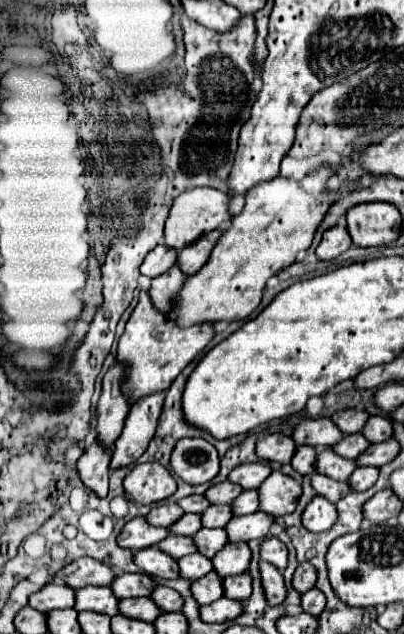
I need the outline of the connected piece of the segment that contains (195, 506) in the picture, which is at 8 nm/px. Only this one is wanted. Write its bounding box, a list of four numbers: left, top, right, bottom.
[178,496,210,514]

